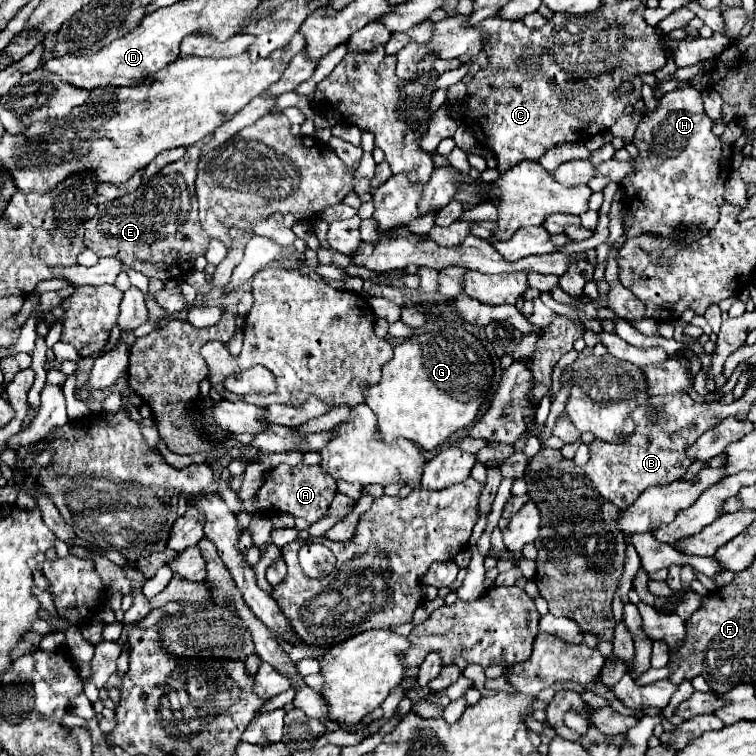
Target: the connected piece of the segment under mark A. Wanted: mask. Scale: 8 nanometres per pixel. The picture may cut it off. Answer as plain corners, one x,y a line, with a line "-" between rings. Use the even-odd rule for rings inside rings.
279,464
277,468
269,470
261,488
257,490
255,500
259,514
271,514
275,510
291,514
295,518
305,518
309,524
315,524
317,520
327,516
329,504
333,502
335,494
337,494
337,482
329,474
321,474
319,466

